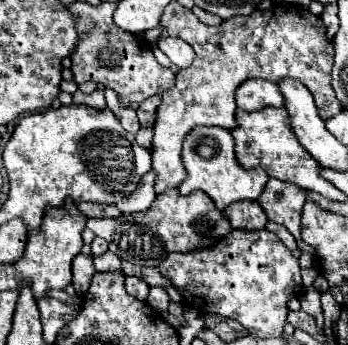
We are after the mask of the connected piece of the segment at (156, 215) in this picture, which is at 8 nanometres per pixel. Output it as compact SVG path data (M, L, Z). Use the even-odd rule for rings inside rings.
M176 189L160 193L148 211L122 213L112 219L88 219L86 227L96 237L106 239L110 251L120 259L130 263L146 263L152 267L158 267L174 251L188 253L196 247L210 247L232 229L206 193L192 191L190 195L180 195Z

